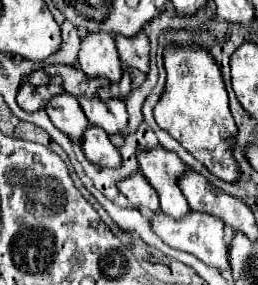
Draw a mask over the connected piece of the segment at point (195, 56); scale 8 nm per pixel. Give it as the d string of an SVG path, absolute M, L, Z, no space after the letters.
M197 46L167 48L163 60L167 84L161 100L155 106L155 120L159 128L171 134L213 176L225 182L237 182L241 178L239 164L233 156L237 126L229 110L227 90L217 64L207 50Z

